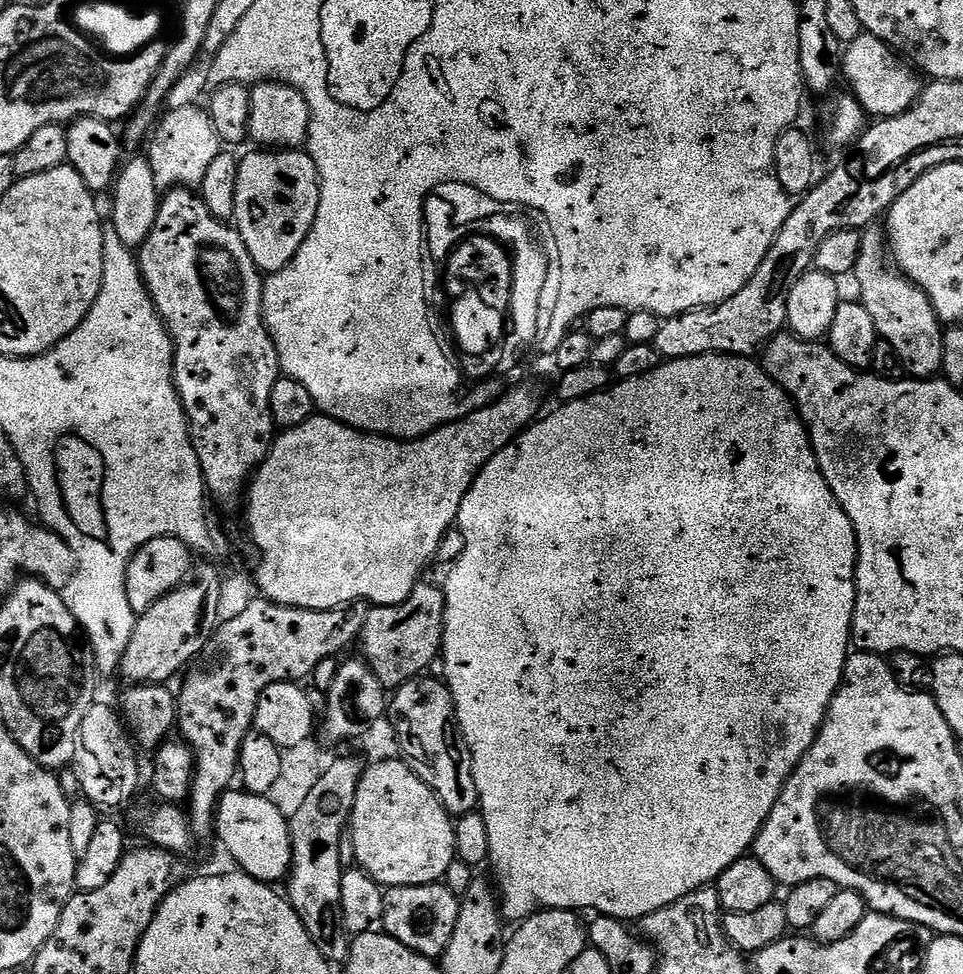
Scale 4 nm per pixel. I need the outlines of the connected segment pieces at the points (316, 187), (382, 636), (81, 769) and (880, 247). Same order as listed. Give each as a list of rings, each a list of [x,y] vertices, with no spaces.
[[[256,150],[240,160],[234,227],[261,273],[282,270],[306,242],[320,201],[320,175],[304,150]]]
[[[417,583],[414,591],[401,604],[376,606],[369,611],[366,626],[362,626],[358,641],[359,655],[364,663],[372,667],[372,673],[380,679],[385,689],[395,690],[408,680],[427,673],[432,663],[437,663],[444,643],[444,589],[432,584]]]
[[[92,703],[90,710],[86,710],[86,718],[82,718],[74,769],[81,782],[83,799],[112,814],[115,808],[124,808],[131,802],[140,784],[140,764],[136,761],[137,745],[121,713],[113,705],[112,709],[110,705],[100,703]]]
[[[872,226],[861,235],[860,253],[854,273],[854,281],[860,287],[859,303],[874,318],[879,339],[890,342],[898,354],[901,365],[908,368],[913,377],[932,378],[942,369],[943,336],[945,329],[936,316],[930,298],[912,283],[903,272],[890,267],[886,255],[886,236],[879,227]]]

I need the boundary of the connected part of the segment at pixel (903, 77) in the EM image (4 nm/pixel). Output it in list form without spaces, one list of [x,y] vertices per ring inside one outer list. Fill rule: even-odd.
[[[865,32],[854,42],[845,45],[841,69],[845,81],[848,80],[851,86],[851,93],[863,106],[865,113],[874,118],[884,119],[904,113],[922,91],[922,83],[914,76],[915,71],[877,36]]]

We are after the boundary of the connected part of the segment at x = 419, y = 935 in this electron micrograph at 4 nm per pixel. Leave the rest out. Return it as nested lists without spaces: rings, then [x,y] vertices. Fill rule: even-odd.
[[[443,882],[390,888],[384,893],[382,928],[389,936],[398,938],[402,946],[423,956],[440,958],[443,957],[450,937],[454,934],[459,909],[460,897],[450,894],[450,890]]]

